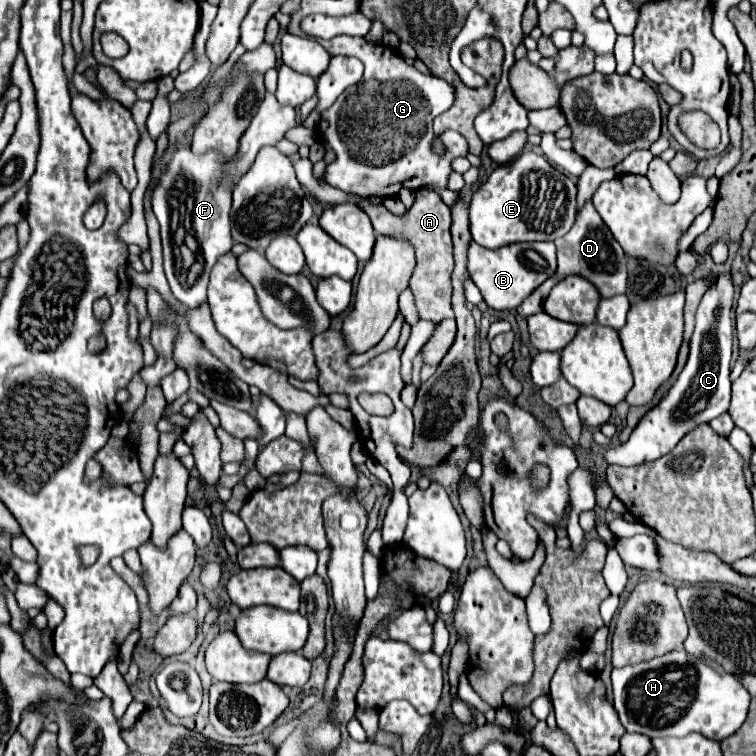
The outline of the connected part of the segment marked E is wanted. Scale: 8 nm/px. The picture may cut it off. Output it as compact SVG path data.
M524 152L510 164L498 166L472 194L468 206L470 234L484 248L562 238L576 222L576 192L576 184L566 174L552 168L544 156Z

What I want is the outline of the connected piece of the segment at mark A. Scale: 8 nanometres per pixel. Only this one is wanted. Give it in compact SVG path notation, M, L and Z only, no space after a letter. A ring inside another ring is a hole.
M418 190L416 200L406 216L394 216L386 210L384 204L362 204L364 212L370 216L376 234L384 236L406 236L414 250L416 250L416 268L410 278L410 290L414 294L418 312L422 320L442 322L446 318L454 318L450 296L452 296L452 270L454 270L454 256L452 256L452 216L450 208L442 202L442 198L434 190Z

